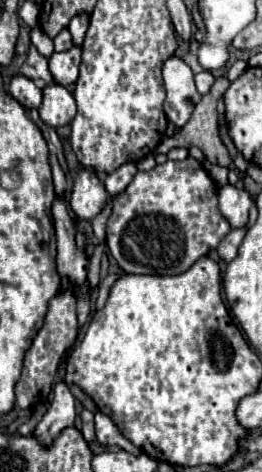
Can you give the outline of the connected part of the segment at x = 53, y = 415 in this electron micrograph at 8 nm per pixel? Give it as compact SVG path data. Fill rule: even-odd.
M59 380L53 390L53 402L43 420L35 428L35 436L43 444L51 444L53 438L65 428L71 426L75 420L75 398L69 390L69 384L65 380Z

